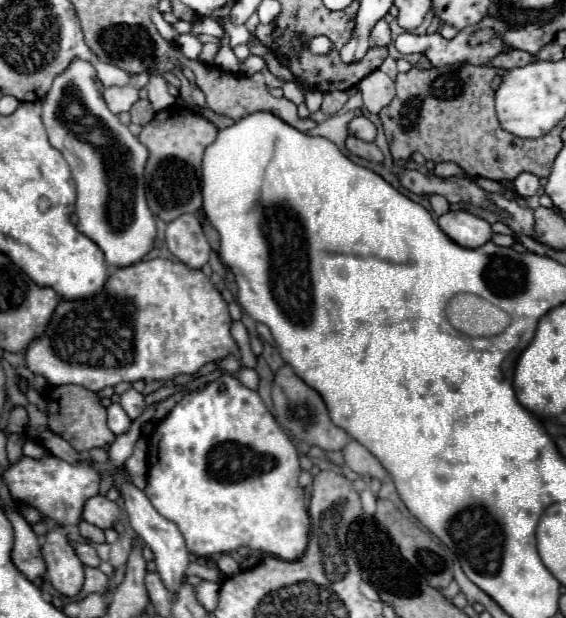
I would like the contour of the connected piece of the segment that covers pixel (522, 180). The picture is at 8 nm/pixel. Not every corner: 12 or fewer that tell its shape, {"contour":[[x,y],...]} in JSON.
{"contour":[[524,172],[514,180],[516,192],[528,198],[538,192],[540,180]]}

